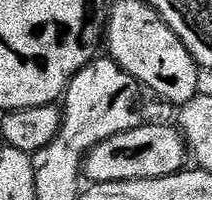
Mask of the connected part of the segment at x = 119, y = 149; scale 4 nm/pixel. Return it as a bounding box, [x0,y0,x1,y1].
[83,122,187,184]

